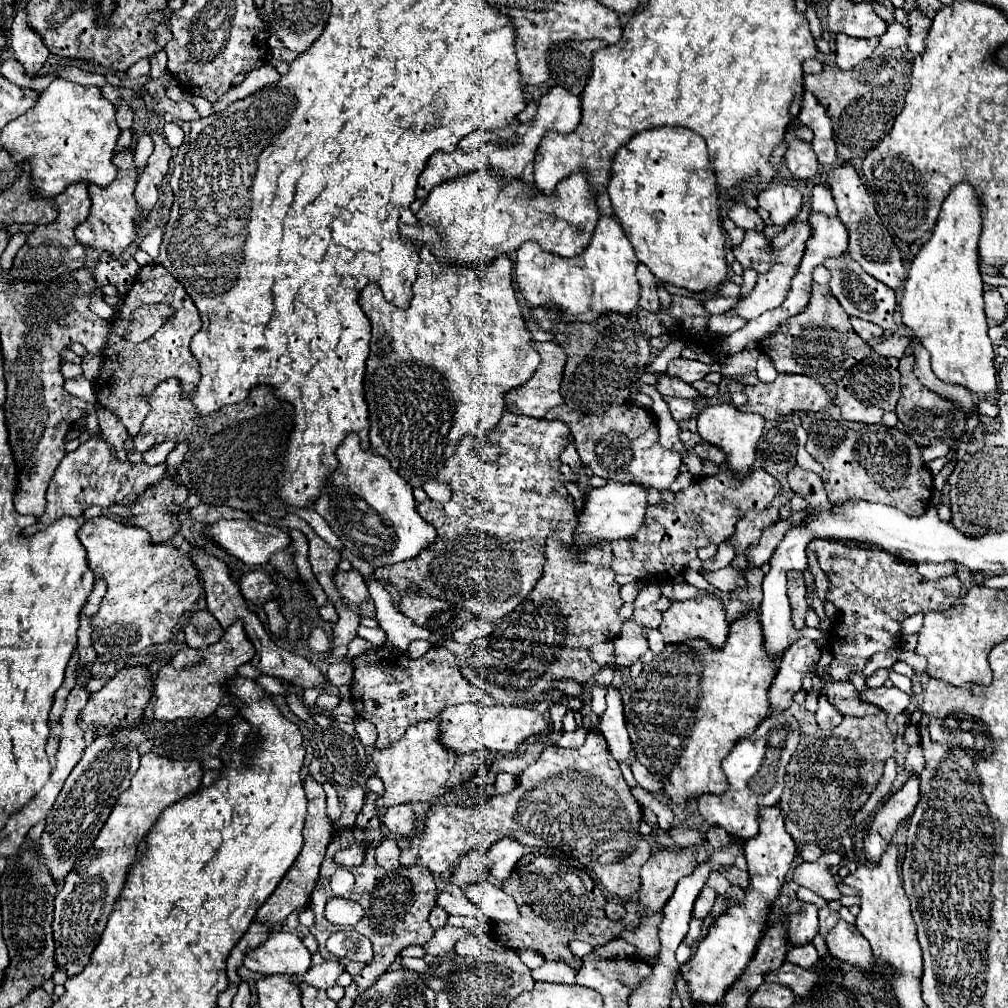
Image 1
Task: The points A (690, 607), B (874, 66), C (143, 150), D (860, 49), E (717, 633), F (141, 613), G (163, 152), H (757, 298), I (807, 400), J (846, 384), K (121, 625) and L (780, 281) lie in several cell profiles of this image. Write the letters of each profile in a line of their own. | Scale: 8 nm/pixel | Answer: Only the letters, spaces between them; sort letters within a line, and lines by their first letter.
A E
B
C
D
F K
G
H L
I
J

